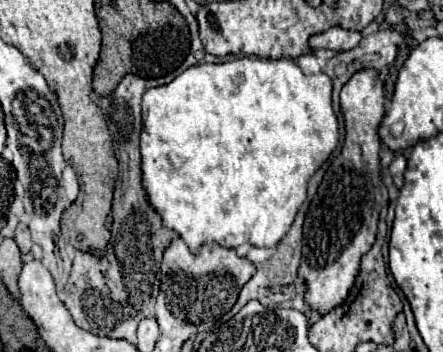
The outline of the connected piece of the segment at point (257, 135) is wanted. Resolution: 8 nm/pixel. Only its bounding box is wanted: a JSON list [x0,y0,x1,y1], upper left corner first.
[140,57,338,253]

